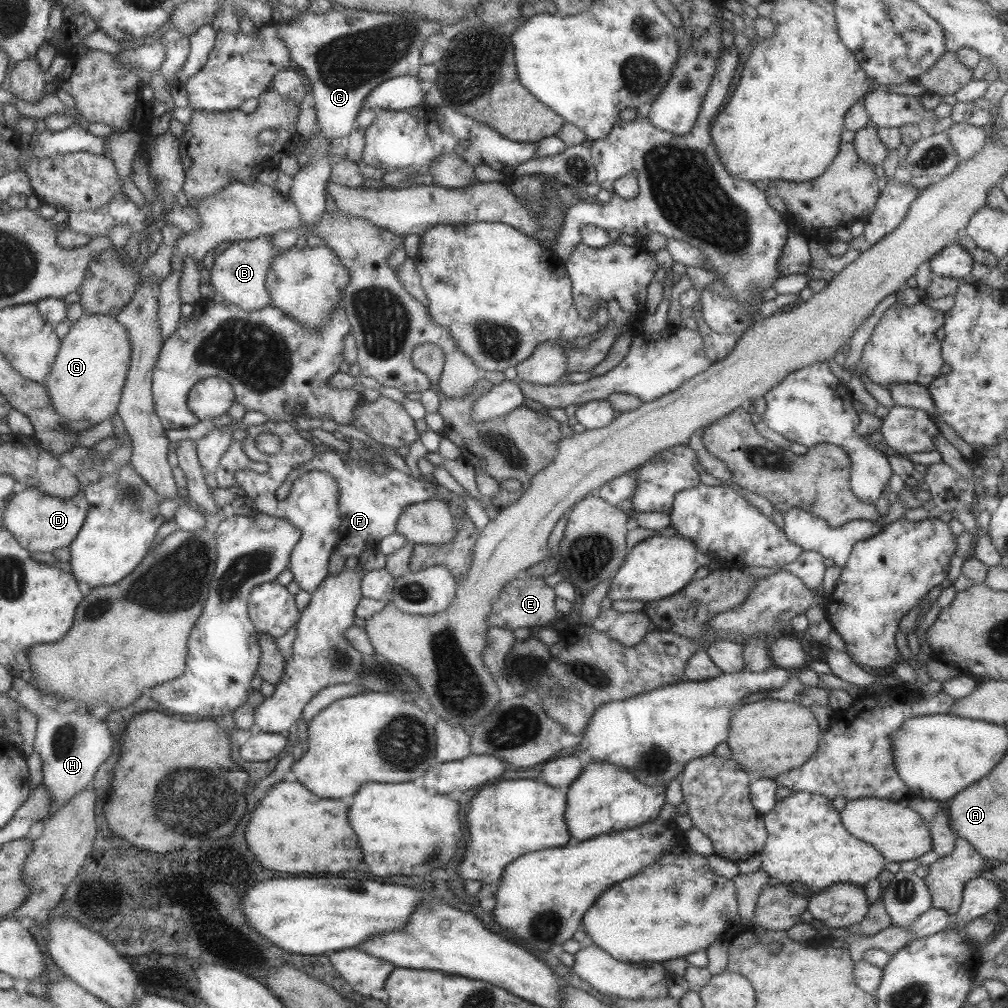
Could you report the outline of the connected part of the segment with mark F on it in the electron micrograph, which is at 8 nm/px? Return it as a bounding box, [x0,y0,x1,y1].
[274,451,435,559]

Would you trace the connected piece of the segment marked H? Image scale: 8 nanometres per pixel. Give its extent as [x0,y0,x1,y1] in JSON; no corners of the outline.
[7,676,113,814]

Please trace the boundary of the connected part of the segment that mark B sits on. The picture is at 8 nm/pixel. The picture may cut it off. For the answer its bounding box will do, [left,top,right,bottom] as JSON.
[205,235,281,312]

